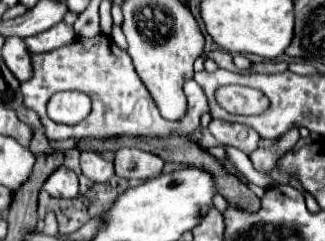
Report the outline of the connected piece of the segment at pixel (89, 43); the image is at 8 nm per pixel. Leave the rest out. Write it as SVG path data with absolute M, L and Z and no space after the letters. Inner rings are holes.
M99 34L97 38L77 38L75 44L71 44L71 48L57 48L55 52L45 52L43 56L31 54L31 58L35 60L35 76L21 84L21 92L25 98L25 106L39 114L39 118L43 120L47 138L51 140L65 140L65 138L81 140L85 136L93 136L93 138L167 136L169 132L179 132L183 136L199 128L199 118L211 112L203 88L195 80L189 80L185 84L185 96L189 102L187 116L179 122L163 120L149 92L143 88L143 82L139 80L129 54L119 50L115 42L103 34ZM61 90L79 90L91 98L93 110L83 122L75 126L63 126L63 124L55 124L47 116L45 112L47 100Z

